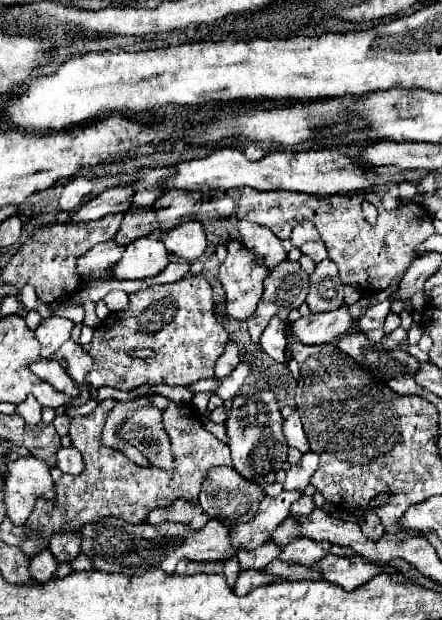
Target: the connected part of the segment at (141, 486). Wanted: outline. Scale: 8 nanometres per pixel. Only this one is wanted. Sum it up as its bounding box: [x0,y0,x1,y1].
[20,400,232,542]

